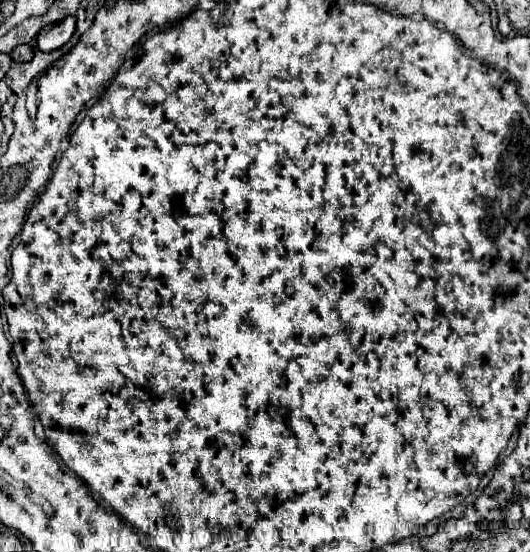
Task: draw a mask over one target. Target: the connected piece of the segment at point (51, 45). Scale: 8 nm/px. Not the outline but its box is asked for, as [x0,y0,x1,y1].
[37,17,75,51]

